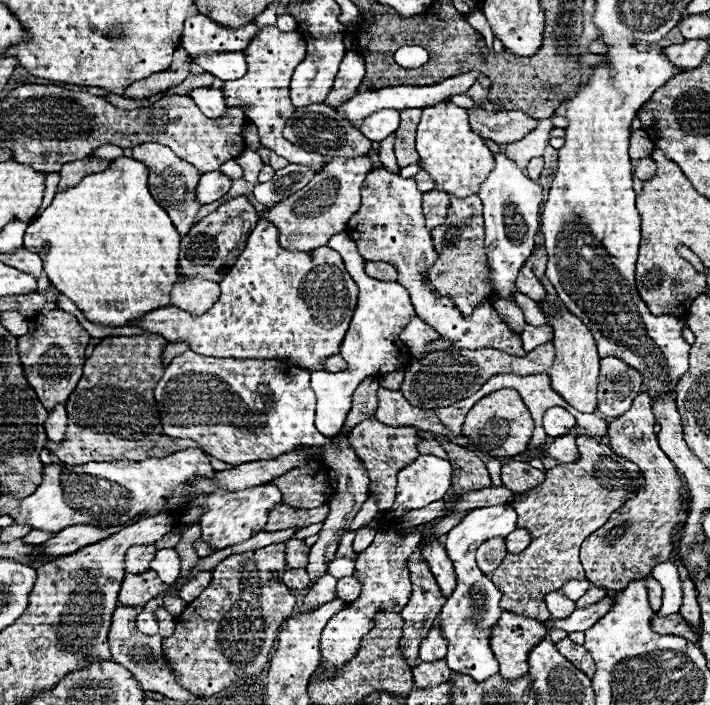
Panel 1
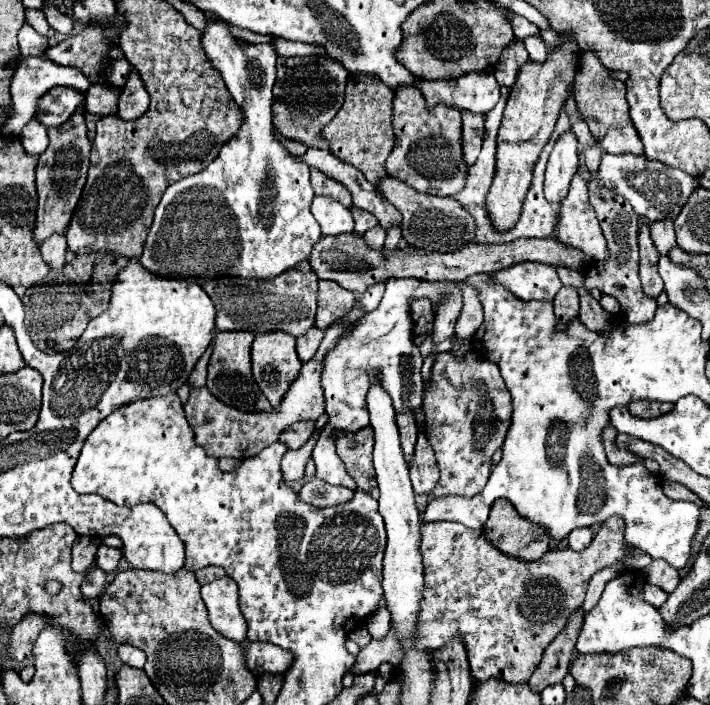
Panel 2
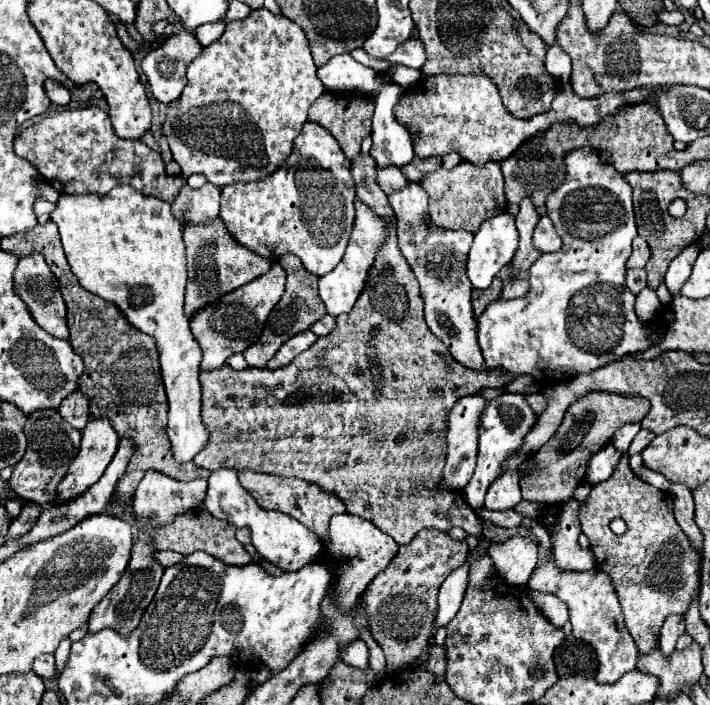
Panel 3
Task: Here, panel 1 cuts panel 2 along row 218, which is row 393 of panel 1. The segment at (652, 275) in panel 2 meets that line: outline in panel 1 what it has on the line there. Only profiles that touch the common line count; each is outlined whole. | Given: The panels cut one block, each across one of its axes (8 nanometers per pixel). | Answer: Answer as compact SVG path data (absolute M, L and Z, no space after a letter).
M640 392L632 402L630 410L616 420L616 426L612 422L606 434L610 440L610 448L618 456L634 462L642 470L646 484L632 500L626 500L626 504L612 512L610 520L600 526L600 530L590 534L580 546L580 560L586 572L586 580L594 586L604 588L608 594L616 594L618 590L628 586L632 578L650 576L656 564L670 558L670 538L674 534L672 530L678 518L684 514L686 506L686 500L682 496L686 484L678 476L674 464L660 450L654 426L650 426L654 422L650 402L652 398L646 392Z

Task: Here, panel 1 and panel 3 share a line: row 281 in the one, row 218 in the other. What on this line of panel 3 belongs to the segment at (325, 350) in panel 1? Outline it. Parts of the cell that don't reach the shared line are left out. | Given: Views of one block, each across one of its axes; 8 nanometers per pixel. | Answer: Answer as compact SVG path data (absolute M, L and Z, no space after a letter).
M308 120L294 140L292 156L268 180L222 188L220 218L230 234L252 252L272 262L282 254L294 254L310 274L328 274L342 260L352 232L356 188L350 166L334 136Z

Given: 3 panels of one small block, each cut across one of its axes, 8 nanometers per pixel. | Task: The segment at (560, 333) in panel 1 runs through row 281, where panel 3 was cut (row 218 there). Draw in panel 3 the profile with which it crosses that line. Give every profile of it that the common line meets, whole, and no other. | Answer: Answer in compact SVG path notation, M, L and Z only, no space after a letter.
M542 216L540 222L534 228L534 236L532 236L534 246L544 254L544 252L556 252L560 248L558 244L558 234L552 226L552 222L548 220L548 216Z

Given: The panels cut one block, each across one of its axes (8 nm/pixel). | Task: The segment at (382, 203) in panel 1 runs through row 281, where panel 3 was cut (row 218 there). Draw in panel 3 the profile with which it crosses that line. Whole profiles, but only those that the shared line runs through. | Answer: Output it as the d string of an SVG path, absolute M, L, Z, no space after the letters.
M408 182L406 188L388 196L390 206L398 218L398 248L408 260L426 306L428 328L448 346L450 354L466 368L486 372L484 356L476 340L474 312L472 312L472 286L466 276L466 262L472 244L472 234L464 230L442 230L428 220L428 194L418 182Z

